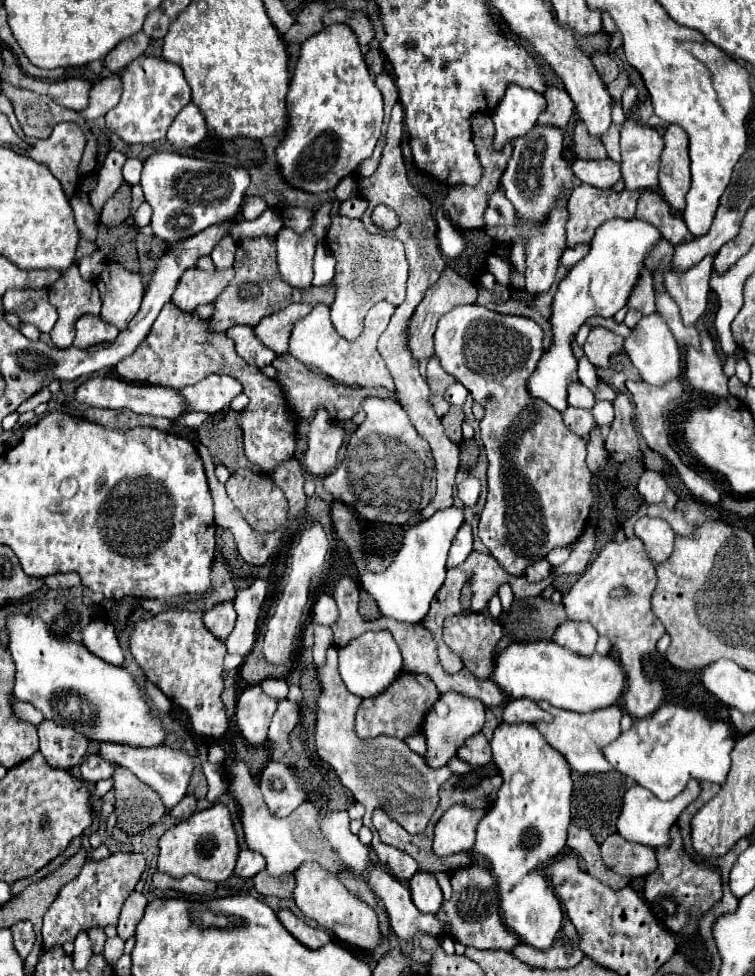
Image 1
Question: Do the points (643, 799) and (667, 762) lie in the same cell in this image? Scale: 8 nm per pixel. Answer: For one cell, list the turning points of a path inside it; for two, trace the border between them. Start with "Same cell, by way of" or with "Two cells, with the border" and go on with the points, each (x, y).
Two cells, with the border (635, 784), (649, 789), (658, 799), (669, 801), (676, 797), (676, 795), (679, 795), (692, 779), (697, 779), (701, 782)

